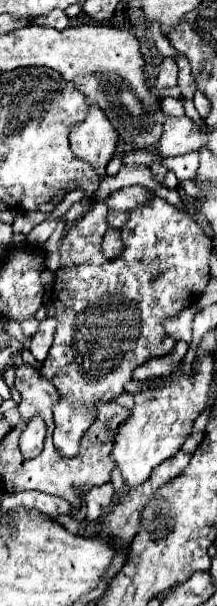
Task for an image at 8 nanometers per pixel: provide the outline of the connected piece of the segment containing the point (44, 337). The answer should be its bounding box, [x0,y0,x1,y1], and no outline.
[29,318,57,362]

